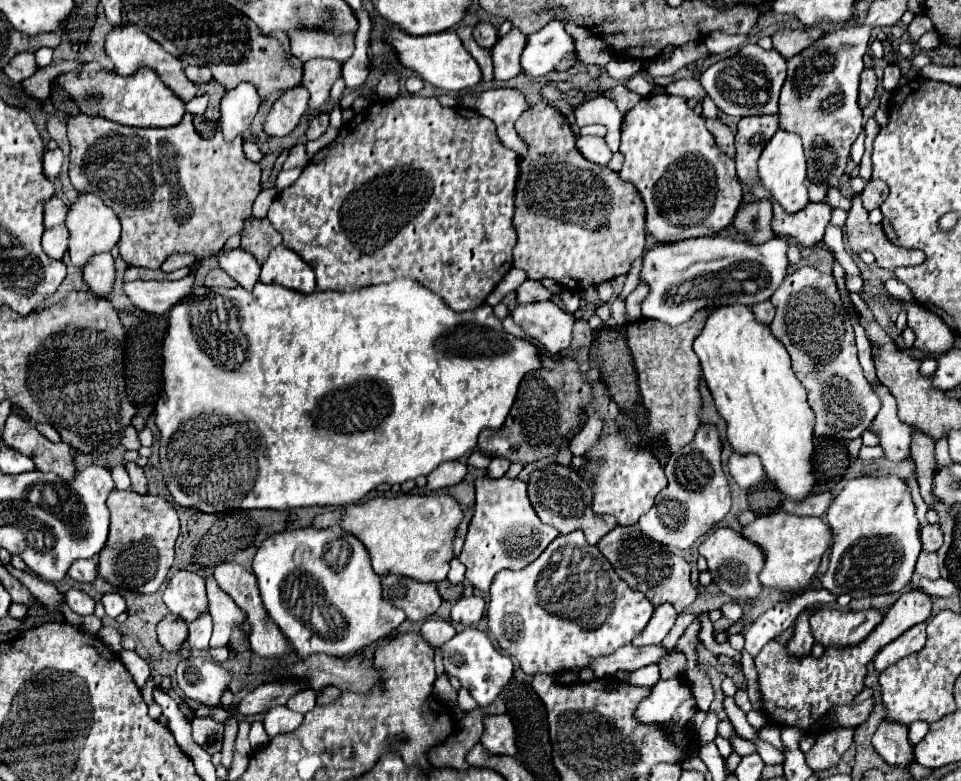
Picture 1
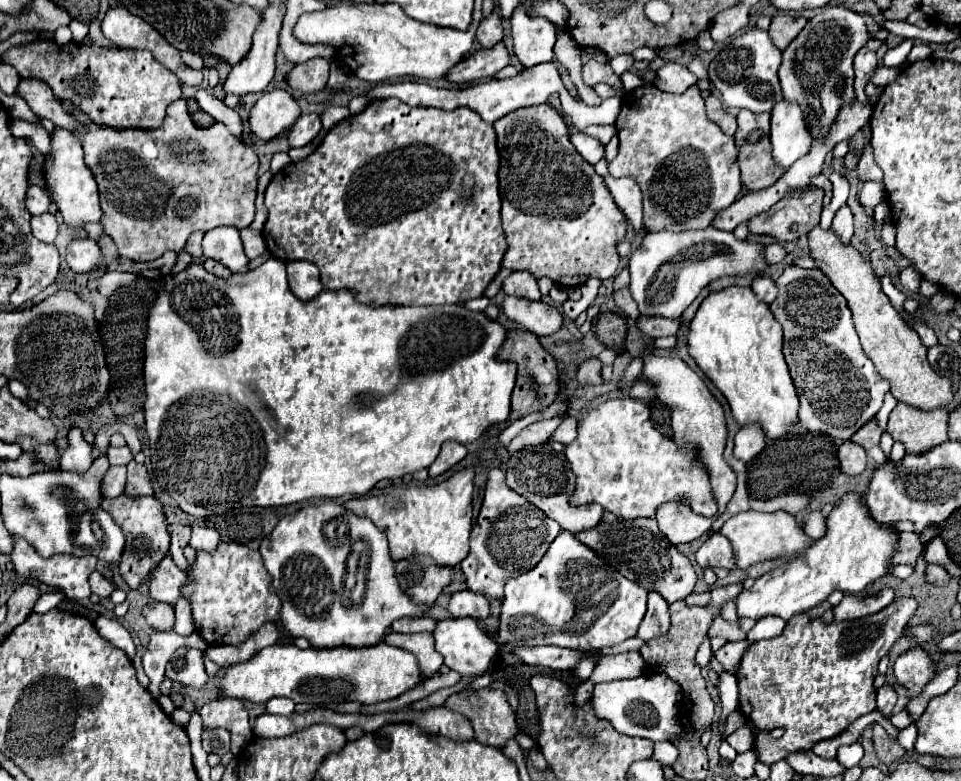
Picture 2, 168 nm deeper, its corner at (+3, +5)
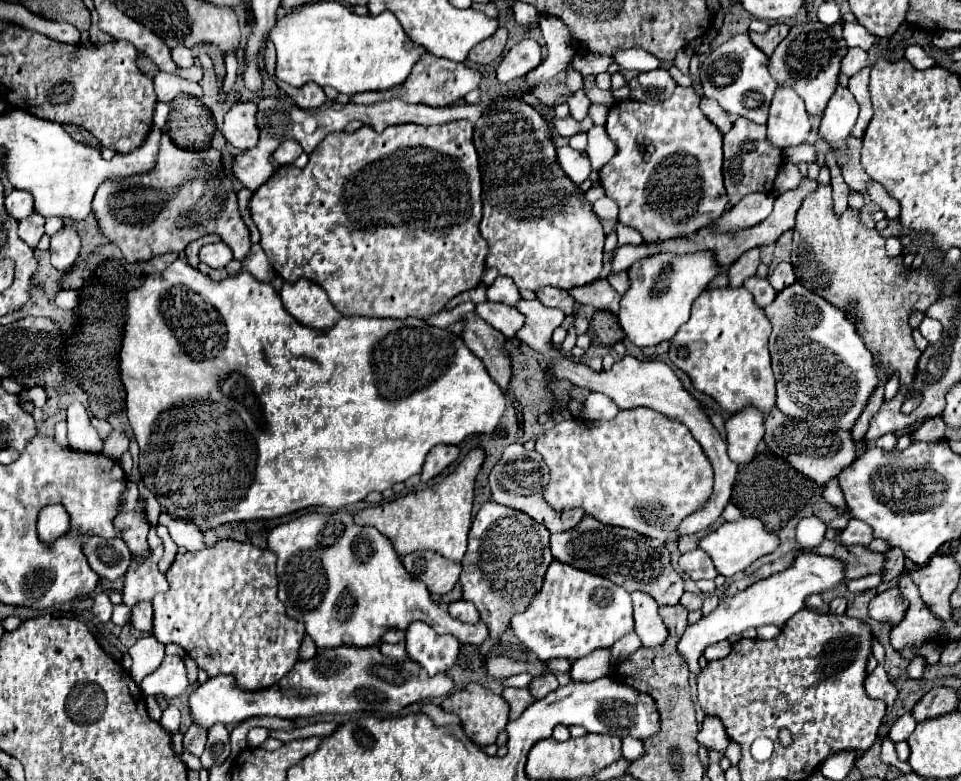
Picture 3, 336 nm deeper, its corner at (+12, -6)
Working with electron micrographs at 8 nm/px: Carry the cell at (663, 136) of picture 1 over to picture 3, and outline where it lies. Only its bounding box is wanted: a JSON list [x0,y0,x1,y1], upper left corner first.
[600,86,728,242]

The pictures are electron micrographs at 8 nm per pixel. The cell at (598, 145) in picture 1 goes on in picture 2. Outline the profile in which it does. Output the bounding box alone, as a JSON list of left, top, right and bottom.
[571,131,603,165]

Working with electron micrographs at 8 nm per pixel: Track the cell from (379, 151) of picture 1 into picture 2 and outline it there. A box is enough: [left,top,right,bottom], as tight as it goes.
[263,99,507,305]

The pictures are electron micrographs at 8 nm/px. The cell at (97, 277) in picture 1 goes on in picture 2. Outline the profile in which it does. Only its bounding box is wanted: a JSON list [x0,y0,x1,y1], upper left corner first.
[65,237,101,273]

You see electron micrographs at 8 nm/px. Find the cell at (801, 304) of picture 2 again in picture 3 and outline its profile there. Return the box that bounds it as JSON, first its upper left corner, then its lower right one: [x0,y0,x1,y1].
[764,282,880,432]

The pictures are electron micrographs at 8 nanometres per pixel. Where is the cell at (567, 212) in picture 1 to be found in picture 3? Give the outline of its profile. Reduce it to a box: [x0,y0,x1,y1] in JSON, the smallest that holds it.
[474,102,606,290]

